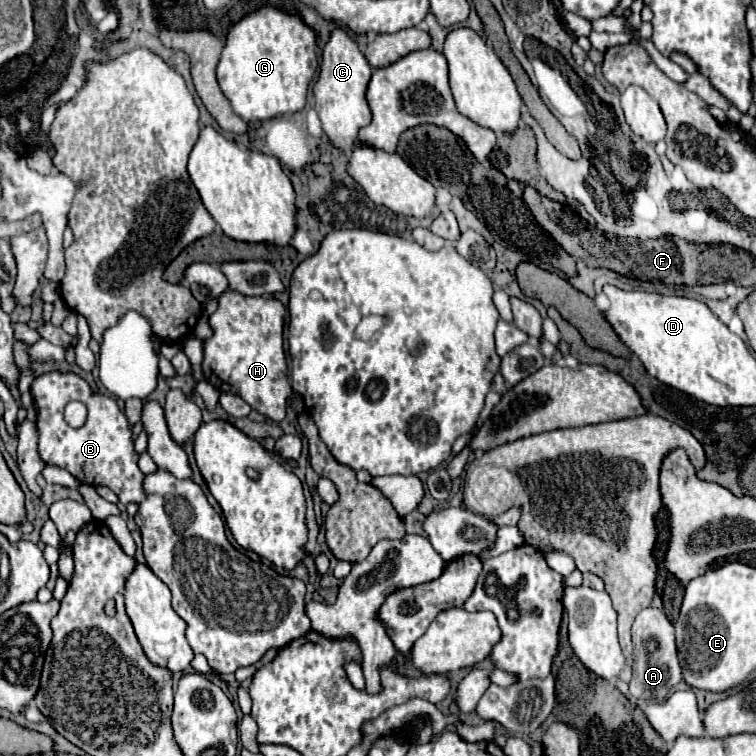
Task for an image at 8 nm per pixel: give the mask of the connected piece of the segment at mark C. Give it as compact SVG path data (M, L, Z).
M336 28L322 52L322 68L320 68L320 78L314 86L314 98L324 134L328 136L330 144L342 150L344 154L352 152L358 130L368 126L372 120L370 106L366 100L366 88L370 76L372 76L372 68L368 66L368 60L362 56L358 44L344 30Z

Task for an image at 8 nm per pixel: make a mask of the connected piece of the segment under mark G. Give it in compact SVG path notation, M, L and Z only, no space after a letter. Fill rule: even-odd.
M264 6L244 16L238 24L230 28L226 36L226 46L218 62L218 84L224 96L230 100L232 110L244 122L254 122L254 120L268 120L278 114L294 114L302 110L306 106L308 86L316 70L318 70L318 56L316 56L316 36L312 28L308 28L298 16Z

